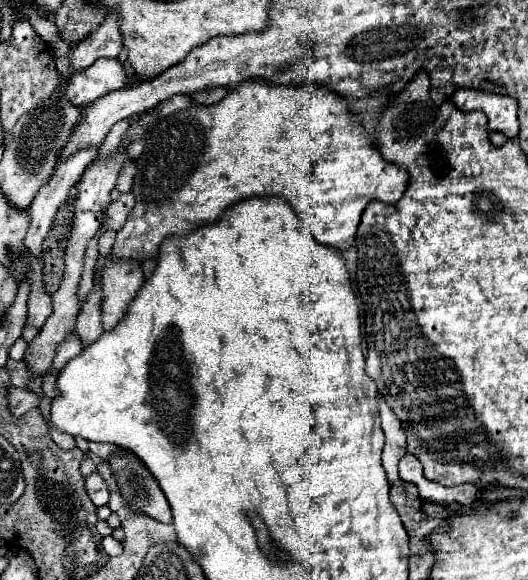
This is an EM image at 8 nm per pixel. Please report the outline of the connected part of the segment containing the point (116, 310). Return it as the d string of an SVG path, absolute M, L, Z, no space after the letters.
M114 262L106 266L102 283L102 322L104 330L110 331L126 316L130 302L144 284L144 274L136 262Z

